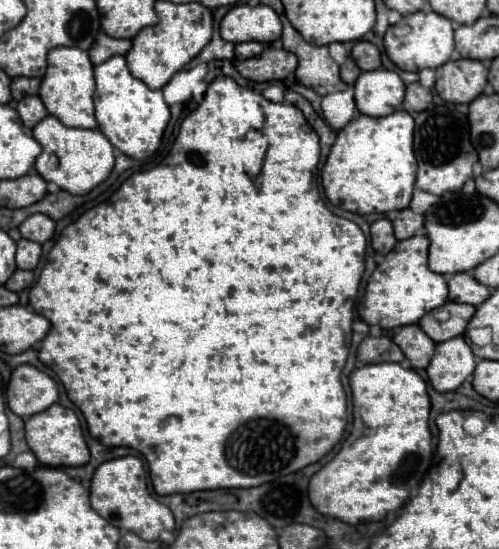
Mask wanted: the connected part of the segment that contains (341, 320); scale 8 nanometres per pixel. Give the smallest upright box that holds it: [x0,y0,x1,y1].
[30,77,366,495]

